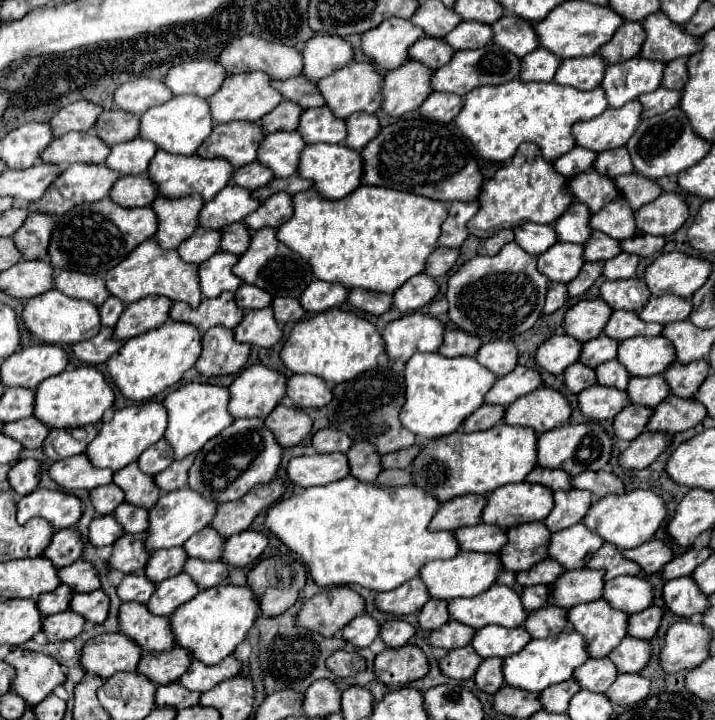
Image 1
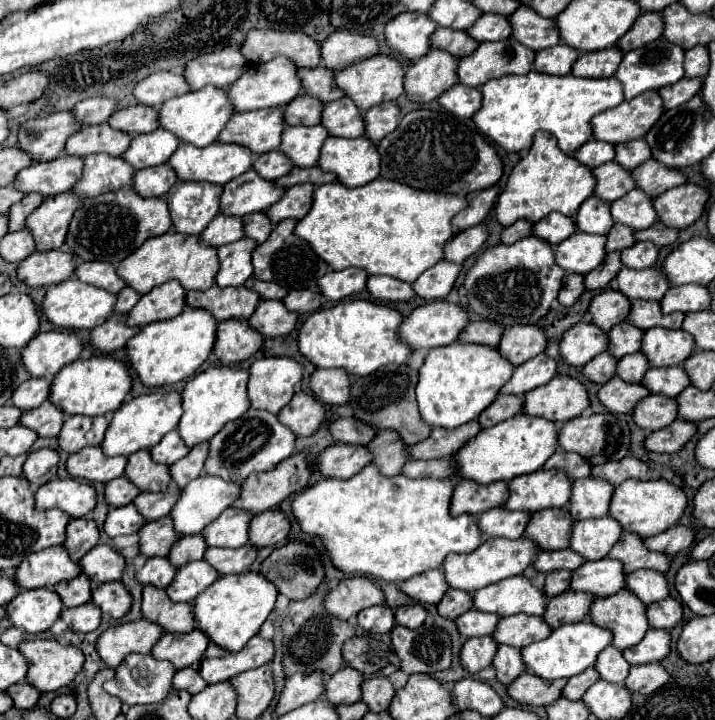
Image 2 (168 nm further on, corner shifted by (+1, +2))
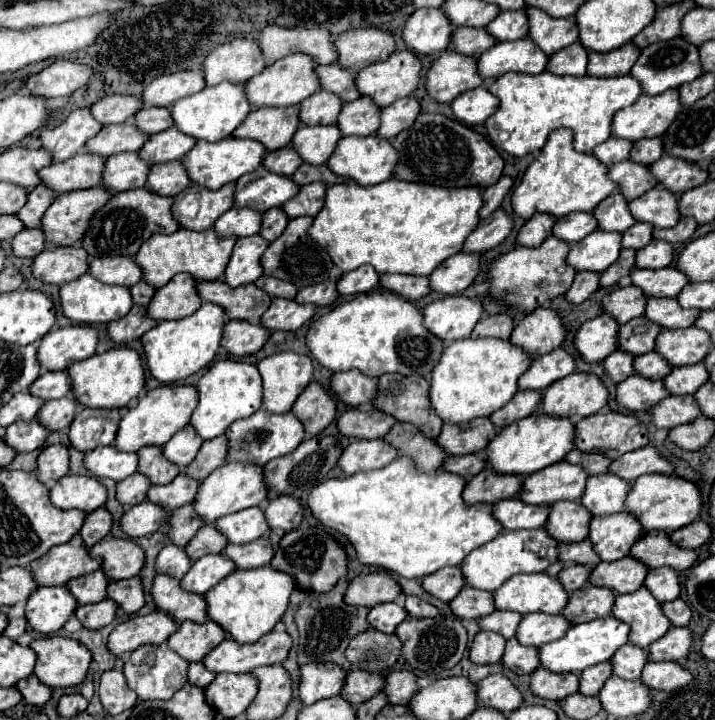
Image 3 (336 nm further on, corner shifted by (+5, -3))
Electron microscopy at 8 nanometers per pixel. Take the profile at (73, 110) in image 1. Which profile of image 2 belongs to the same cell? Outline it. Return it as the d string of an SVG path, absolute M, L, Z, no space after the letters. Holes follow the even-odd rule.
M92 97L76 103L72 111L76 119L82 121L84 125L100 125L106 123L116 109L118 109L118 101L108 97Z

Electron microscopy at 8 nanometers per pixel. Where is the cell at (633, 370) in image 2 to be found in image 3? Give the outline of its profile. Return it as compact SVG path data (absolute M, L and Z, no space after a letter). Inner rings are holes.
M648 352L644 356L634 358L634 372L648 380L662 380L670 372L670 366L664 360L660 360L660 354Z

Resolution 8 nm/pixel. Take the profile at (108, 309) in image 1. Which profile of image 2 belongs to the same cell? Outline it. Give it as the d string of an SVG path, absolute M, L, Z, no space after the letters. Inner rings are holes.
M132 287L122 289L122 291L118 293L118 301L116 301L116 309L114 309L114 311L122 311L122 313L130 311L130 309L140 301L140 297L142 297L142 295L138 295L136 291L132 291Z

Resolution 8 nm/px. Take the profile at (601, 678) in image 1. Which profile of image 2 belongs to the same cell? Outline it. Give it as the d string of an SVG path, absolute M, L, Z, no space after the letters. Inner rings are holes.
M608 645L600 655L594 665L600 673L602 679L612 681L612 683L624 683L630 671L630 663L624 659L622 651L616 649L614 645Z

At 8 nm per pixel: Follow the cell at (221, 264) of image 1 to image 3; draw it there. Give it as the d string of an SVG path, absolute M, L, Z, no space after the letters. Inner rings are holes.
M248 236L238 238L230 256L230 262L224 272L224 282L232 288L256 282L262 276L260 256L268 248L268 242L262 236Z

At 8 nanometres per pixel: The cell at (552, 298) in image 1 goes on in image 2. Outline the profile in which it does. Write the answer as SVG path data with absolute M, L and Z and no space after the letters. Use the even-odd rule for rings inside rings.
M568 273L566 277L564 277L564 287L562 287L562 291L560 291L560 295L558 295L558 301L562 303L562 305L574 305L576 301L578 301L578 297L582 295L582 291L584 291L586 287L584 287L584 275L576 275L576 273Z

